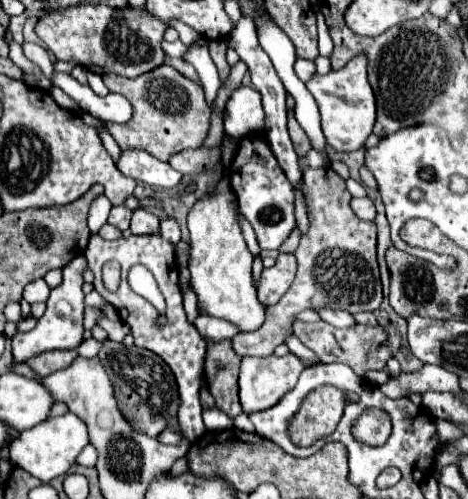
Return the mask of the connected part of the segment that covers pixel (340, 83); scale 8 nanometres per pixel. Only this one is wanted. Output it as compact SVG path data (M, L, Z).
M360 53L358 57L350 59L346 67L342 67L340 71L330 71L326 75L314 73L314 77L306 83L306 89L318 101L324 137L328 145L332 145L336 151L344 153L356 151L364 147L368 135L372 133L376 119L376 99L366 77L366 67L368 67L368 57Z

